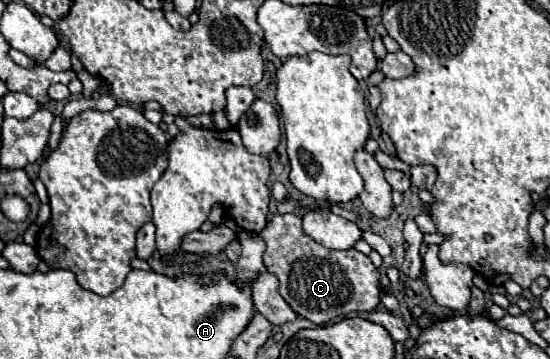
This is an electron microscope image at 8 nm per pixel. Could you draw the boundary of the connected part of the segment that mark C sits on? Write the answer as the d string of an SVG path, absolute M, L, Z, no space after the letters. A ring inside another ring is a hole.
M275 215L259 233L267 243L265 267L279 279L279 293L291 309L315 325L325 325L349 313L373 311L381 303L379 271L371 259L357 249L331 251L305 235L297 215Z

